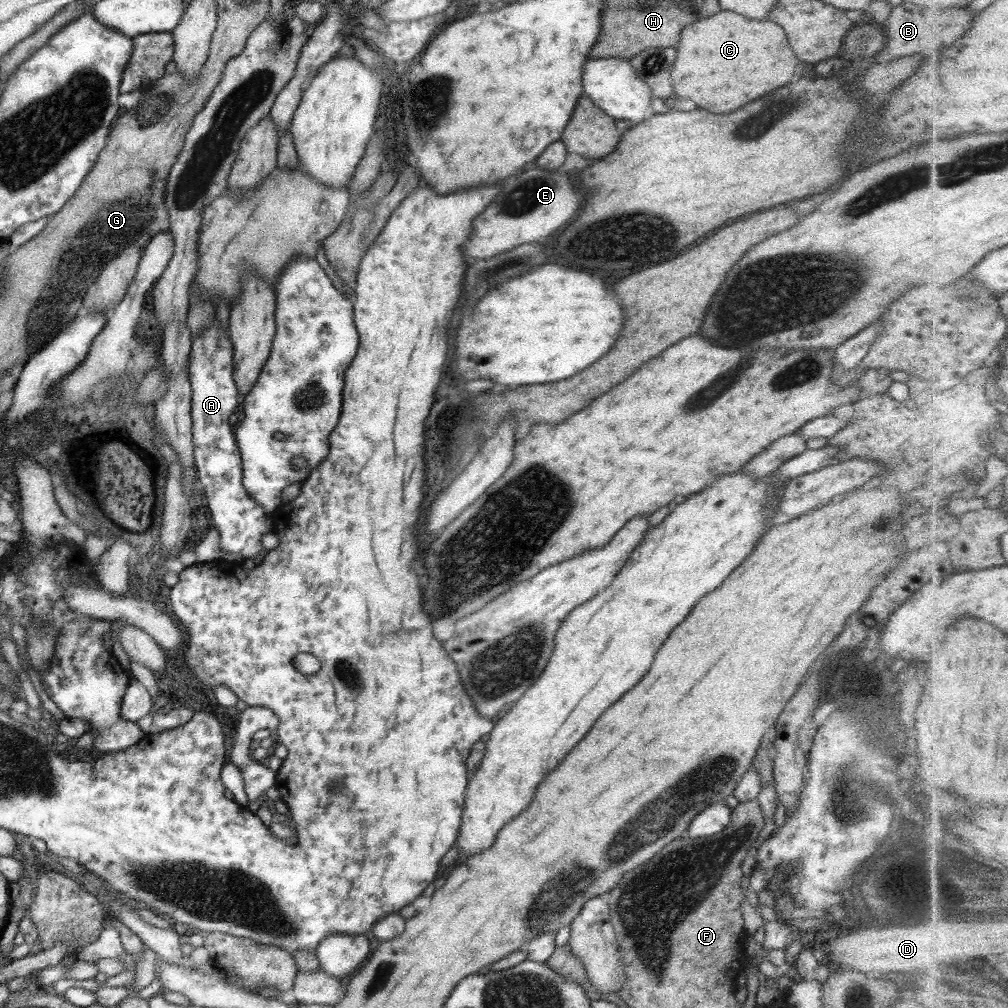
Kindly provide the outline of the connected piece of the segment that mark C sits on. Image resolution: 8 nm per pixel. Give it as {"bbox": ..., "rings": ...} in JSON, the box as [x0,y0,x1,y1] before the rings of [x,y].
{"bbox":[671,12,799,112],"rings":[[[719,12],[711,18],[703,18],[695,24],[689,24],[681,30],[677,44],[677,58],[673,62],[673,72],[671,72],[671,88],[675,82],[675,94],[683,98],[693,98],[697,104],[703,104],[699,98],[741,98],[739,100],[711,100],[711,110],[707,112],[733,112],[735,108],[753,102],[761,94],[767,94],[779,86],[785,86],[789,78],[793,76],[793,68],[799,64],[799,60],[793,56],[785,34],[781,26],[773,22],[759,22],[759,20],[747,20],[740,14],[731,14],[731,12]]]}

